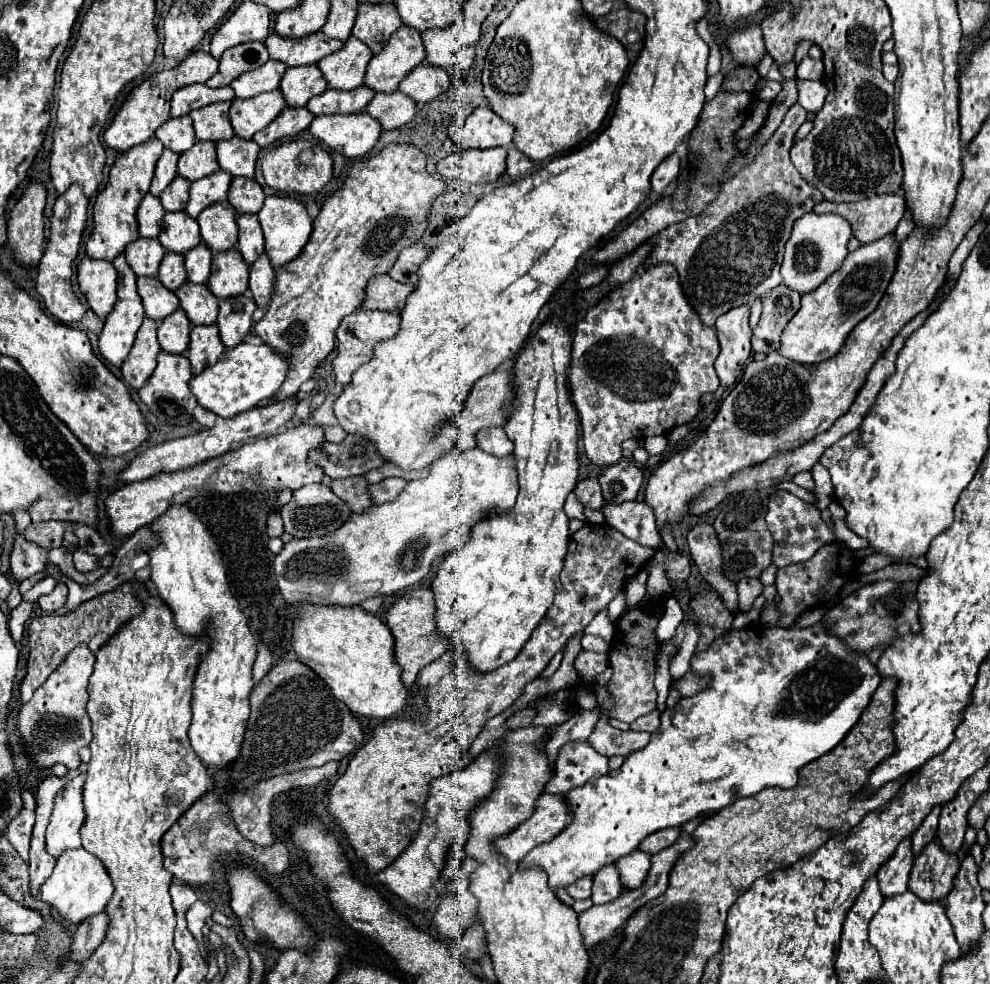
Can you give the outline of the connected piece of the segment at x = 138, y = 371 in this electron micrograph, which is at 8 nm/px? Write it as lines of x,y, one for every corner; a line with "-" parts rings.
145,317
143,325
137,333
137,339
133,343
133,349
121,365
123,381
129,387
141,389
143,383
151,377
151,373
155,371
155,361
157,361
155,357
157,357
159,349
161,347
157,343
157,323
149,317

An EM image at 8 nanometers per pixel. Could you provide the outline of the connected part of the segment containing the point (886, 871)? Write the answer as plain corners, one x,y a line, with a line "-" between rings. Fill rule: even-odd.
903,839
895,851
895,855
879,869
877,881
883,897
901,895
907,891
909,873
913,867
913,851
911,851
911,839

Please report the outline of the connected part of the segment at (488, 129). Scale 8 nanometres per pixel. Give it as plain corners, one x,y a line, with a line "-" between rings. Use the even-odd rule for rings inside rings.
477,107
465,123
453,133
453,143
459,149
489,149
509,147
515,127
505,123
491,107

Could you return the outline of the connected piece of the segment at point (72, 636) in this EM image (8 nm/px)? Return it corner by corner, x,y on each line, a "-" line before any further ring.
123,583
115,591
85,601
77,609
73,609
73,613
35,617
29,625
29,649
31,649
29,669
27,677
21,683
19,703
27,703
33,697
33,693
47,681
47,677
65,661
67,653
73,651
79,643
85,643
95,653
111,635
115,635
137,613
141,613
141,601
137,601
137,597
133,595
133,587
129,583

